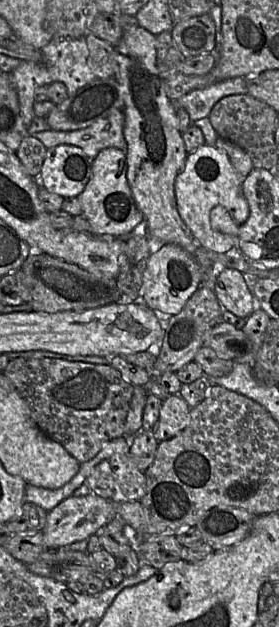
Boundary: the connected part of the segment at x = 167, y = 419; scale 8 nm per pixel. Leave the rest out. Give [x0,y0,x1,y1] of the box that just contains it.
[152,394,191,442]

